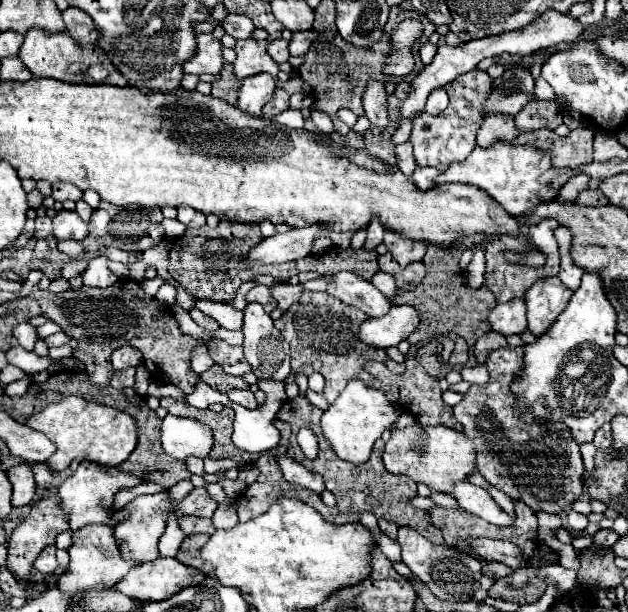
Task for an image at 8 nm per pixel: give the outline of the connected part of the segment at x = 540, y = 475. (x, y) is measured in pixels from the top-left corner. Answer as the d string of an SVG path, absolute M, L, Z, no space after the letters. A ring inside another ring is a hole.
M502 347L494 349L486 359L486 369L490 373L488 383L482 385L470 385L464 399L454 407L454 417L462 425L462 433L472 439L476 447L476 469L484 479L494 485L496 489L504 491L508 497L524 501L534 511L548 511L548 513L560 513L566 511L568 505L572 505L582 495L582 473L584 463L580 455L580 445L574 443L574 437L570 437L570 431L566 431L564 423L526 423L522 415L516 411L516 395L512 393L510 385L520 377L524 367L524 347Z

